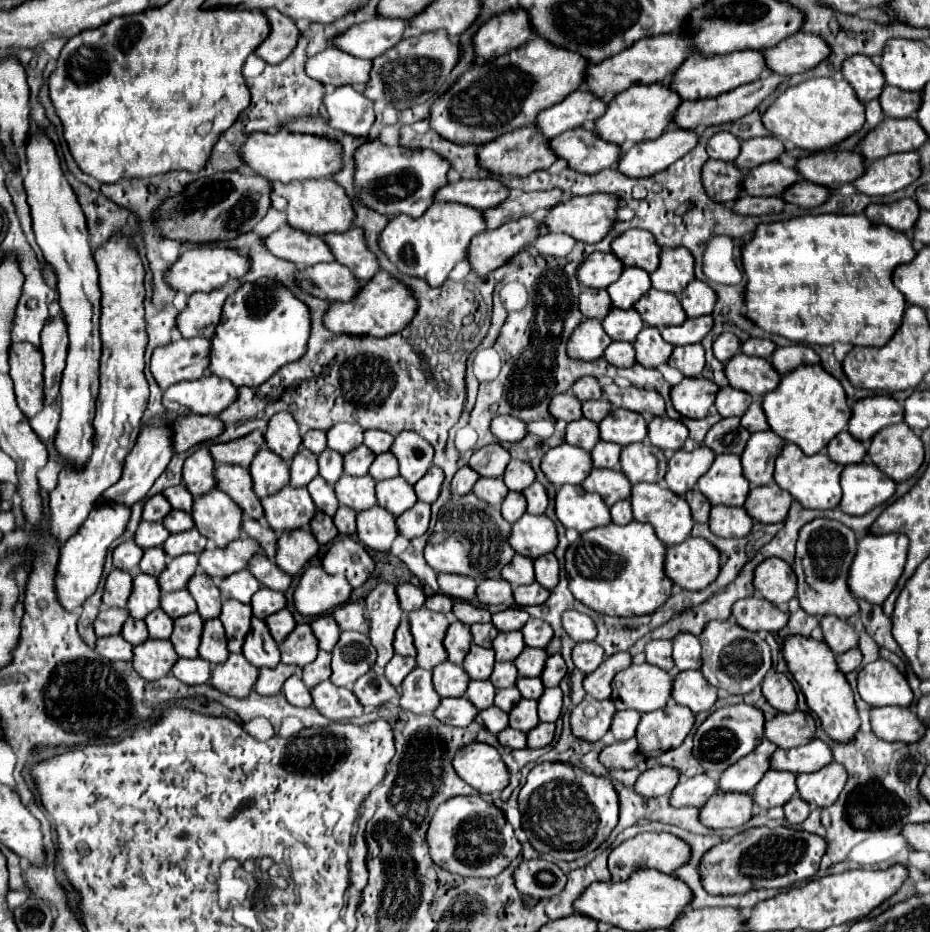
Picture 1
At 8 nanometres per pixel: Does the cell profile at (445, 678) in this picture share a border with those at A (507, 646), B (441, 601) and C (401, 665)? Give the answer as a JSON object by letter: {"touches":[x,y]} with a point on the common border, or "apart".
{"A":"apart","B":"apart","C":"apart"}

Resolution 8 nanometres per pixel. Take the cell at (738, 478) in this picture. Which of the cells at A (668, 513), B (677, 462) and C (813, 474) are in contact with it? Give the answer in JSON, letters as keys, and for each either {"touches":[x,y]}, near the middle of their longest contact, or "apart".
{"A":"apart","B":{"touches":[706,471]},"C":"apart"}

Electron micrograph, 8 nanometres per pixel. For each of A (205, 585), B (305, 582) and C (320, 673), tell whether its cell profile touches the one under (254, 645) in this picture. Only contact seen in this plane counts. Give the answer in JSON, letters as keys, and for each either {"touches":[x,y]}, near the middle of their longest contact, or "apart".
{"A":"apart","B":"apart","C":"apart"}

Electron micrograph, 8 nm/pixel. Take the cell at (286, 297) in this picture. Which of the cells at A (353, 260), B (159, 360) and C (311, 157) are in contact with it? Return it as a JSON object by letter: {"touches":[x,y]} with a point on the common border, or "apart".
{"A":"apart","B":{"touches":[210,355]},"C":"apart"}

